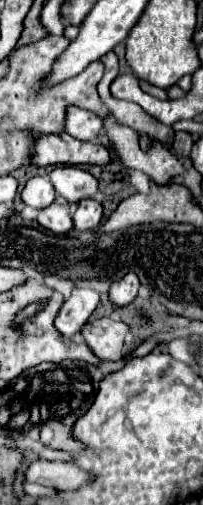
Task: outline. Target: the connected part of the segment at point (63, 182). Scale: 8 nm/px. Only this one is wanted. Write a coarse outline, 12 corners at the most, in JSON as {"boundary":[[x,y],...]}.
{"boundary":[[78,166],[50,172],[54,190],[68,202],[98,196],[98,180]]}

